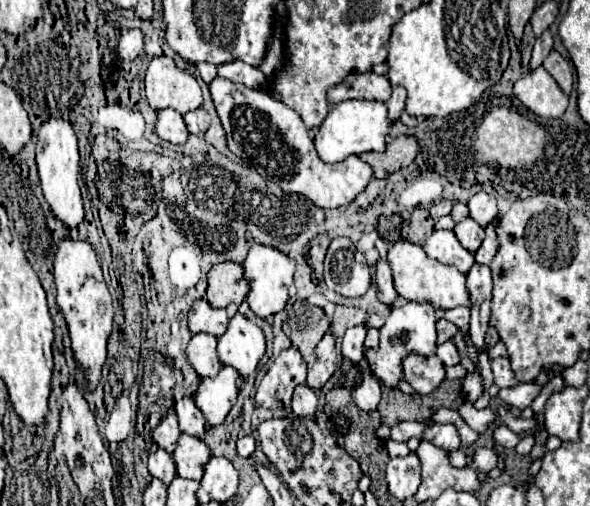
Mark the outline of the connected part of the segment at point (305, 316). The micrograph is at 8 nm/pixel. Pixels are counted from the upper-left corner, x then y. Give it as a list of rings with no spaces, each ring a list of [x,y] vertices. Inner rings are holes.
[[[296,300],[294,306],[288,310],[288,326],[290,326],[290,340],[292,346],[302,354],[302,358],[312,364],[316,360],[314,348],[320,338],[330,328],[330,321],[324,310],[318,306],[308,304],[306,300]]]

